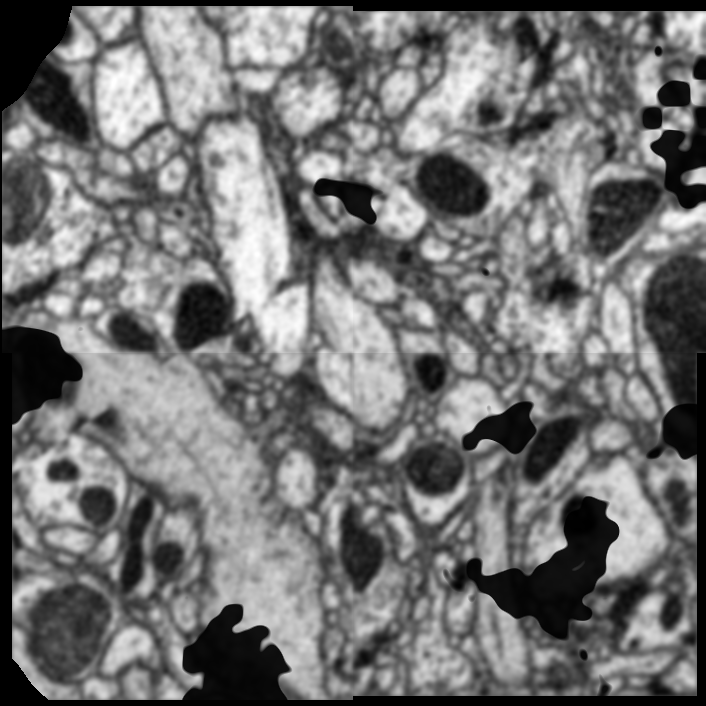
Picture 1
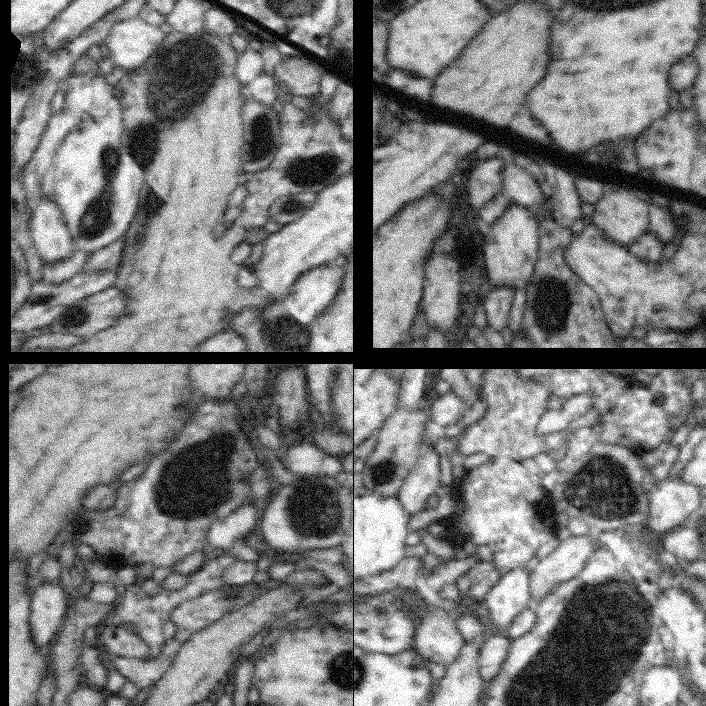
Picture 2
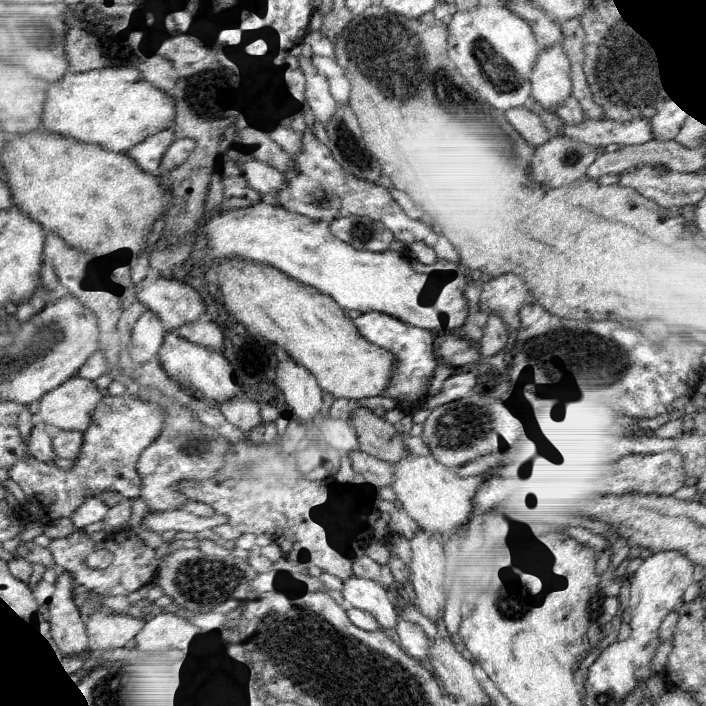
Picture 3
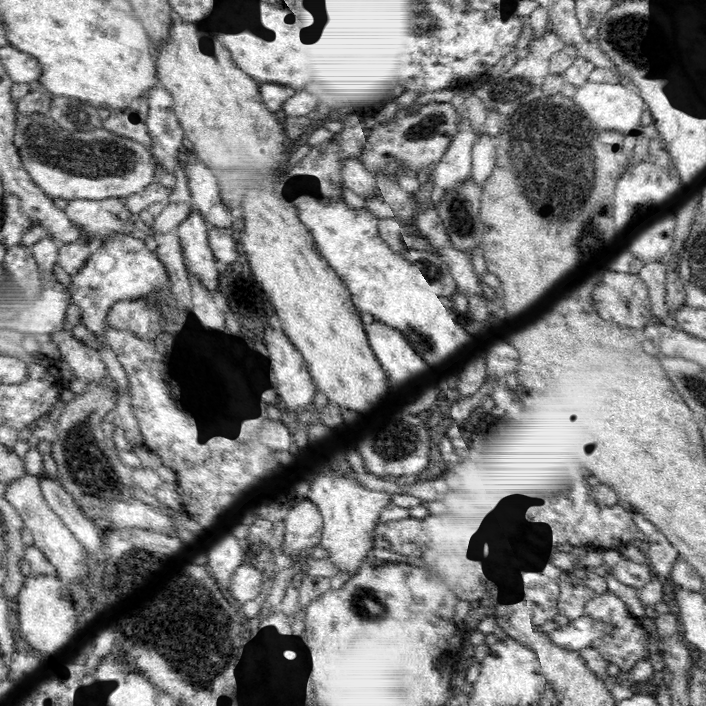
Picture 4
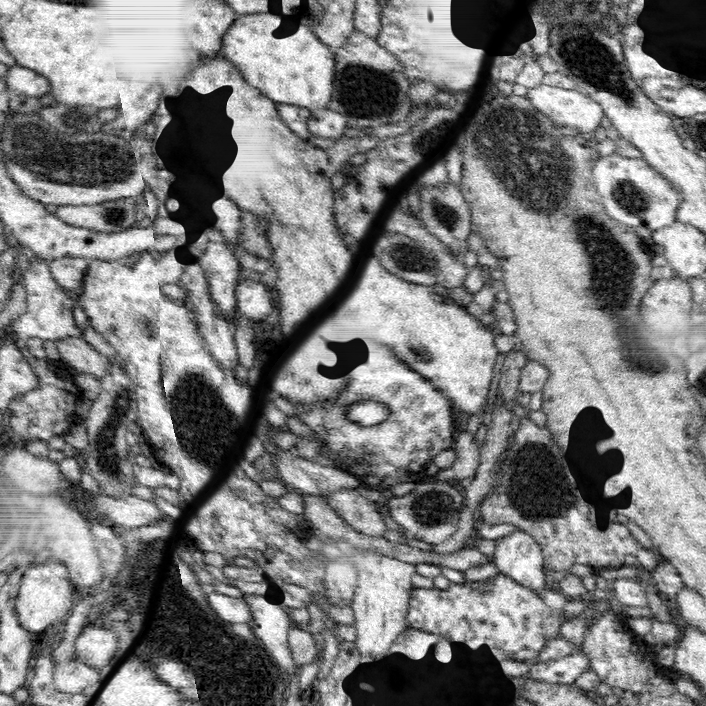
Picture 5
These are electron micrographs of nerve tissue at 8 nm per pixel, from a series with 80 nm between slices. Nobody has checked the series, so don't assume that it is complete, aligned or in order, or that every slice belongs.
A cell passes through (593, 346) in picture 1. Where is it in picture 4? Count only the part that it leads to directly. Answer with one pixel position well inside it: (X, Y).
(223, 553)

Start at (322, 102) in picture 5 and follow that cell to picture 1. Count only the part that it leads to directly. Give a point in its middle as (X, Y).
(128, 101)

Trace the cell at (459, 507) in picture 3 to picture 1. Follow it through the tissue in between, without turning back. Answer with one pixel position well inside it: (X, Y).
(470, 410)

